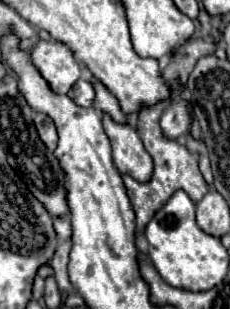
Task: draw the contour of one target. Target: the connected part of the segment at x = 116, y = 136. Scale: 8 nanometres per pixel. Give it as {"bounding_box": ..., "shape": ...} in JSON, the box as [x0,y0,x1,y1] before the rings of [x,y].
{"bounding_box":[102,116,152,182],"shape":[[[110,116],[102,118],[104,132],[112,144],[112,160],[120,174],[128,174],[138,182],[148,182],[152,176],[152,158],[146,152],[136,128],[118,124]]]}

